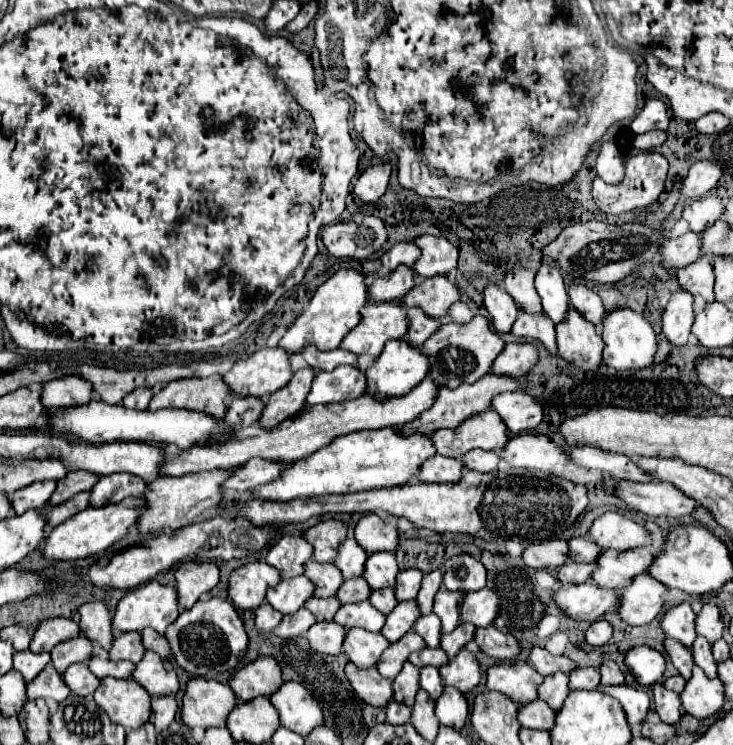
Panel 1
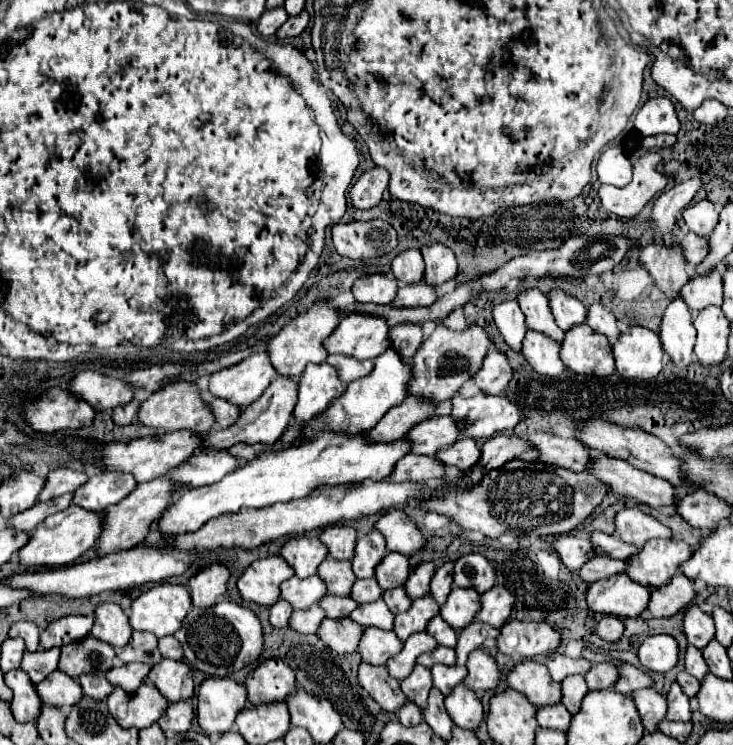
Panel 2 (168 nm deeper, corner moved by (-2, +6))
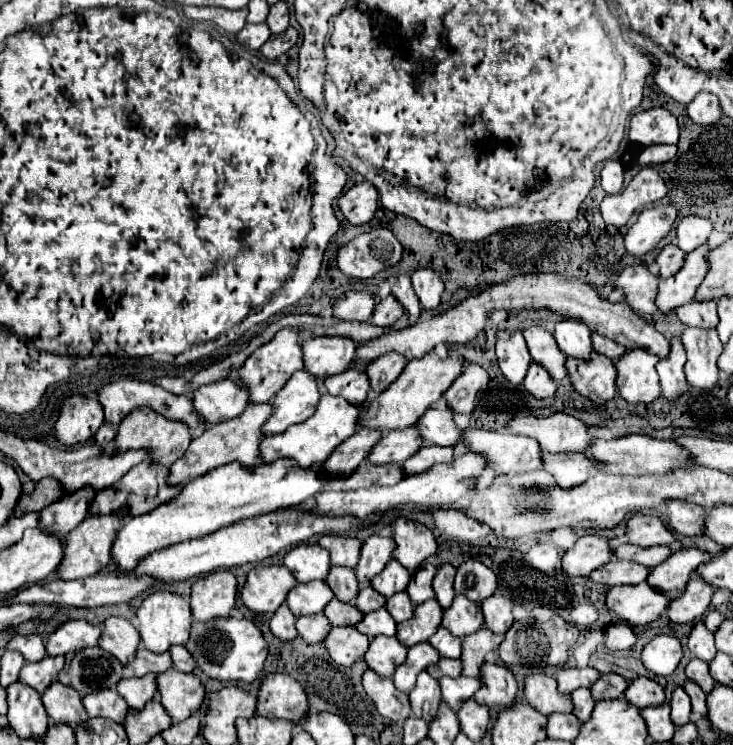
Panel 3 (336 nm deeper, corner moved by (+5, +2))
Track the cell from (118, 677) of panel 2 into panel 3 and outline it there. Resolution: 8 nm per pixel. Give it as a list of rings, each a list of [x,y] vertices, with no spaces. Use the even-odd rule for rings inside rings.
[[[147,673],[145,677],[123,679],[119,681],[117,691],[133,709],[143,709],[157,695],[157,673]]]

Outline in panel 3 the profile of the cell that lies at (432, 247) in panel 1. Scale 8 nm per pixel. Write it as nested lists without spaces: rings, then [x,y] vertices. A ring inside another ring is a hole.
[[[419,269],[411,273],[411,283],[413,283],[413,291],[419,297],[423,309],[437,309],[441,305],[441,295],[445,287],[435,271]]]

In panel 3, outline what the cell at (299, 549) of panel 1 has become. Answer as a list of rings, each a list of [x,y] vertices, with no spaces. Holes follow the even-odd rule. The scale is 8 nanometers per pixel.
[[[297,545],[287,551],[285,567],[295,573],[299,583],[309,583],[315,579],[325,579],[329,573],[329,553],[319,545]]]

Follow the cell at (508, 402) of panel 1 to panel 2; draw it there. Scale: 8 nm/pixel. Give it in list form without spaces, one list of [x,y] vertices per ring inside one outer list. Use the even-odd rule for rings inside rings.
[[[478,393],[470,399],[466,399],[462,395],[454,395],[452,397],[452,417],[458,417],[458,423],[462,423],[466,437],[488,439],[488,437],[492,437],[492,433],[498,433],[504,429],[512,431],[524,419],[524,411],[518,405],[514,405],[512,401],[508,401],[506,397]]]

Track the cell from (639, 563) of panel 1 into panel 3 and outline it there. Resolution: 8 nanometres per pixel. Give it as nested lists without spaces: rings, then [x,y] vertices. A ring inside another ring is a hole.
[[[681,549],[681,551],[673,553],[671,559],[663,561],[663,565],[657,565],[651,571],[651,577],[647,579],[647,583],[651,587],[659,589],[669,599],[681,597],[691,573],[695,573],[699,565],[709,563],[709,561],[711,561],[711,553],[707,553],[707,551]]]

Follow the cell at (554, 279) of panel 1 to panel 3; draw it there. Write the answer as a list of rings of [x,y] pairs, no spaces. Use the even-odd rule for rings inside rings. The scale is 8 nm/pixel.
[[[561,321],[555,325],[555,339],[567,357],[589,361],[593,353],[591,329],[581,321]]]

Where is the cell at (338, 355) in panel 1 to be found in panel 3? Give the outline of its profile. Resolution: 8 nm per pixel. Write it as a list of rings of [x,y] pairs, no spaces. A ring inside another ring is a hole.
[[[339,373],[335,377],[327,377],[325,385],[331,395],[343,397],[351,405],[363,405],[369,397],[369,381],[365,373]]]

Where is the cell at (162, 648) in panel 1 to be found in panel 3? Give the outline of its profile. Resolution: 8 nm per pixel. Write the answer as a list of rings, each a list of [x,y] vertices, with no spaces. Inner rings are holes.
[[[175,645],[169,649],[171,657],[173,657],[173,667],[183,671],[183,673],[193,673],[197,667],[197,661],[193,659],[191,653],[187,653],[187,649],[183,645]]]

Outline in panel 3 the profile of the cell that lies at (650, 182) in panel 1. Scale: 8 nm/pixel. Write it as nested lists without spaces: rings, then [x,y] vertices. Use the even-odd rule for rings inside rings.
[[[643,167],[633,181],[617,195],[607,195],[601,203],[601,217],[607,225],[621,227],[631,215],[667,195],[661,175],[653,167]]]

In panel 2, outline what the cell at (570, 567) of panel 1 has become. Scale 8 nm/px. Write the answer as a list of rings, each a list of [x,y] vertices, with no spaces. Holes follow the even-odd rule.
[[[596,555],[596,557],[592,557],[590,561],[586,561],[582,565],[582,569],[578,571],[578,575],[580,575],[582,581],[594,583],[594,581],[604,579],[604,577],[610,577],[614,573],[622,573],[624,567],[626,567],[624,561],[616,561],[616,559],[610,559],[610,557]]]

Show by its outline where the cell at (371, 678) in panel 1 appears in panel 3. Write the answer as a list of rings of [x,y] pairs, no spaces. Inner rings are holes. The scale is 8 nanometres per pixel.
[[[367,669],[367,673],[363,675],[363,687],[383,717],[397,723],[405,721],[411,715],[409,695],[401,693],[391,679],[379,677],[375,671]]]

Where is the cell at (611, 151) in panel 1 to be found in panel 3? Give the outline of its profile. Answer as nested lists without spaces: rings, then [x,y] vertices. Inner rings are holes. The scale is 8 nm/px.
[[[607,161],[601,171],[601,187],[613,195],[623,189],[623,167],[619,161]]]

